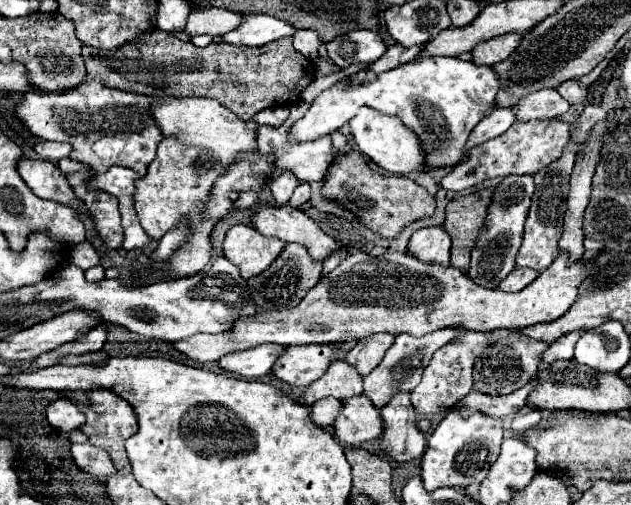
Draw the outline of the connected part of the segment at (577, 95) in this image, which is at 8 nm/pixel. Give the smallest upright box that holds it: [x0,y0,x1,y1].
[558,81,586,105]

